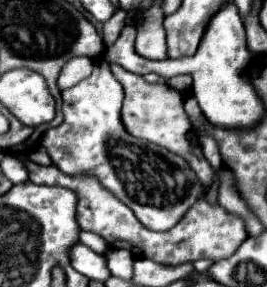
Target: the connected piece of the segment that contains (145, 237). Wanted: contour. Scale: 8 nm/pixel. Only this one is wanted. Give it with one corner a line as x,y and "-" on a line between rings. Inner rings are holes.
18,155
18,157
28,167
28,177
30,177
32,183
72,187
78,193
76,219
78,219
82,231
96,233
96,235
104,237
108,247
128,249
128,251
134,253
134,257
146,257
146,259
152,259
152,261
164,263
164,265
178,265
178,263
196,261
196,259
220,261
220,259
230,257
240,247
240,243
248,237
246,231
244,231
242,219
226,213
220,205
208,205
206,197
200,197
200,201
196,201
196,205
190,207
190,211
184,215
184,219
176,227
172,227
170,231
164,231
164,233
148,231
136,219
136,215
132,215
132,211
124,203
120,203
120,199
116,199
116,195
112,195
108,189
104,189
94,179
95,177
86,175
70,176
63,173
58,167
54,167
54,165
40,167
40,165
32,163
26,155

